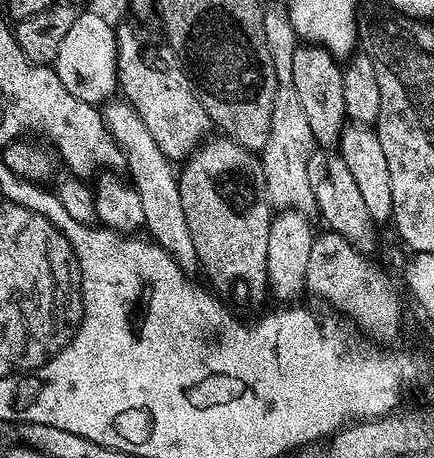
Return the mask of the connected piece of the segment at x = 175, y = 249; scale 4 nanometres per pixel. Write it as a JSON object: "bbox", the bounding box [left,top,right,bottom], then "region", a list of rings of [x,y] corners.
{"bbox":[102,98,199,274],"region":[[[112,98],[102,105],[103,125],[123,151],[126,175],[141,198],[141,210],[145,210],[145,228],[150,239],[164,248],[176,260],[184,272],[191,274],[199,268],[197,250],[193,246],[193,234],[189,234],[189,222],[185,222],[185,206],[181,206],[179,181],[172,161],[161,154],[161,146],[153,142],[153,134],[145,130],[145,122],[132,104],[122,98]]]}

